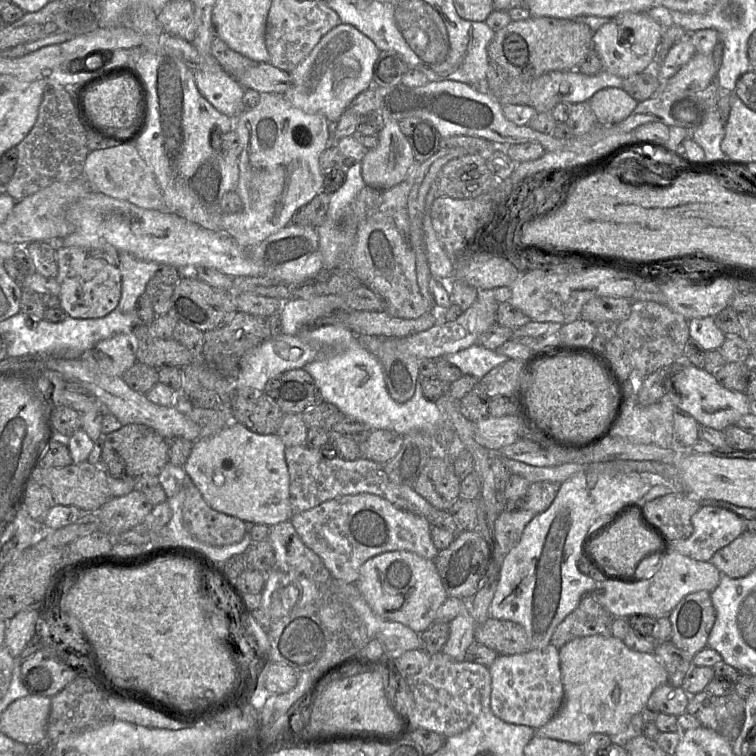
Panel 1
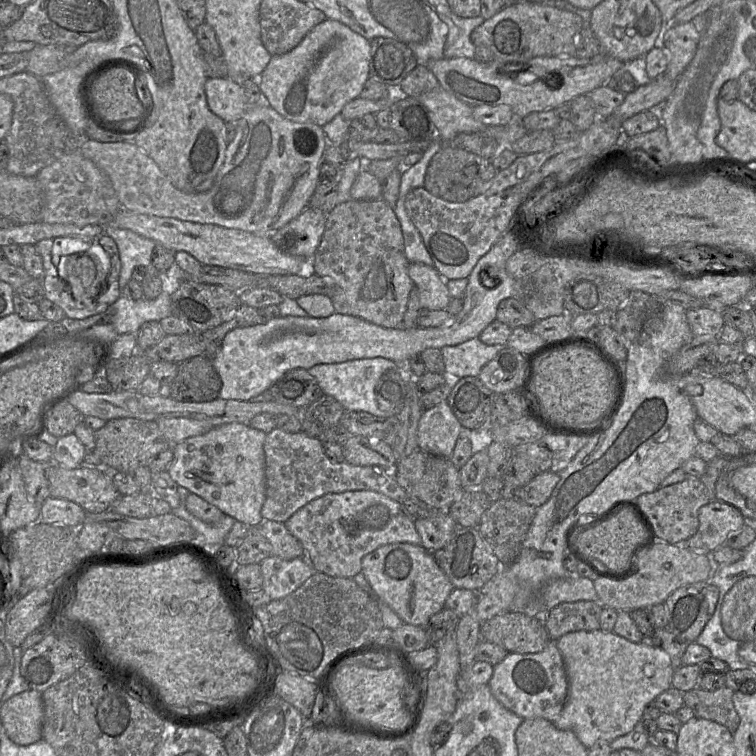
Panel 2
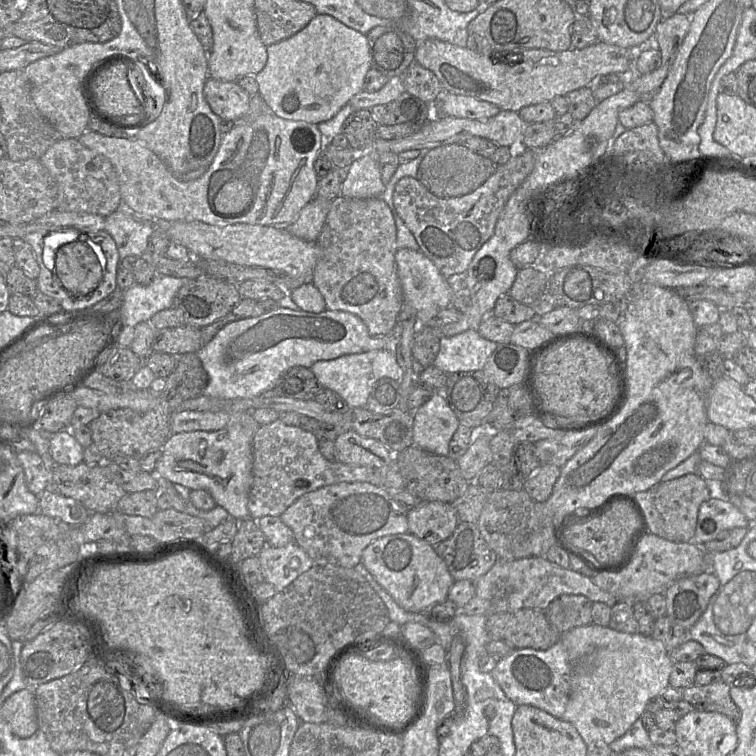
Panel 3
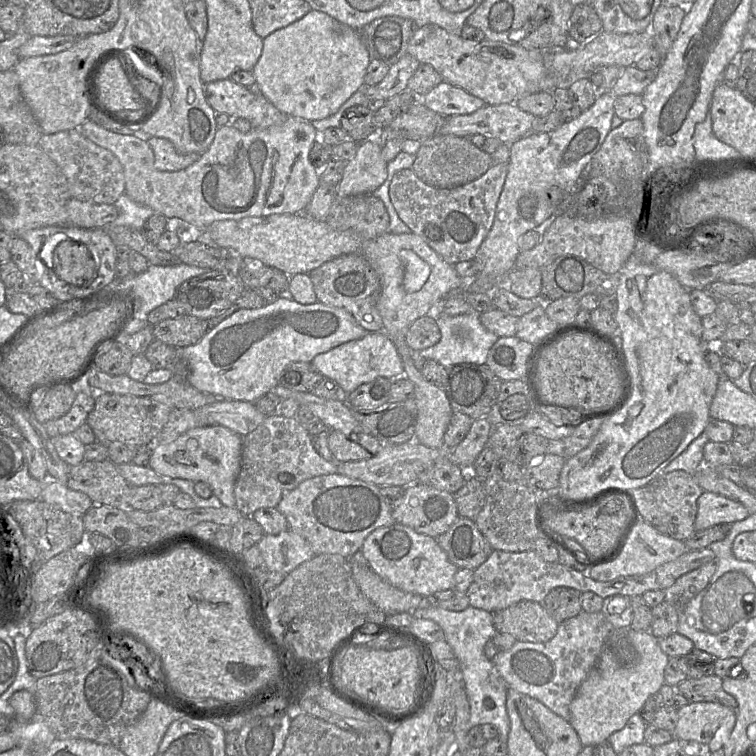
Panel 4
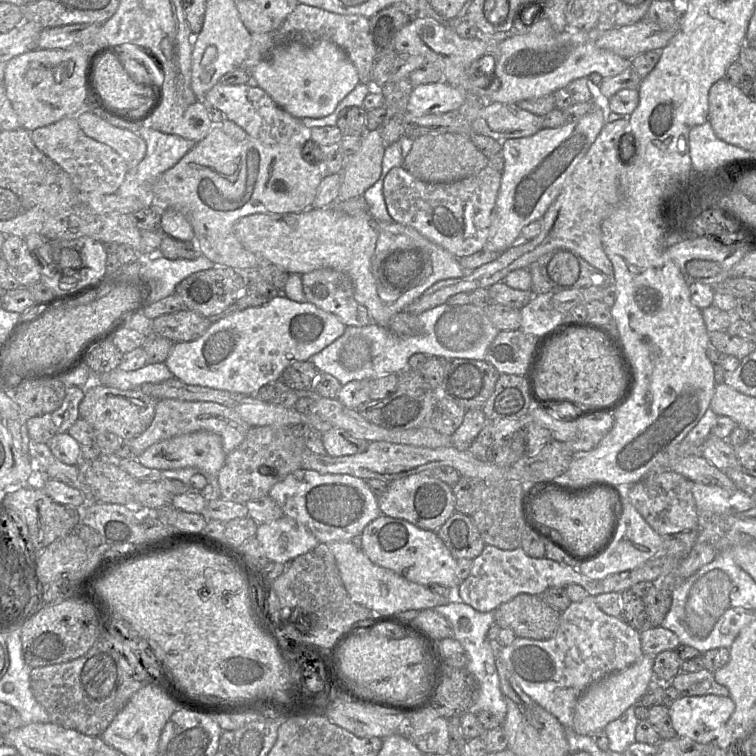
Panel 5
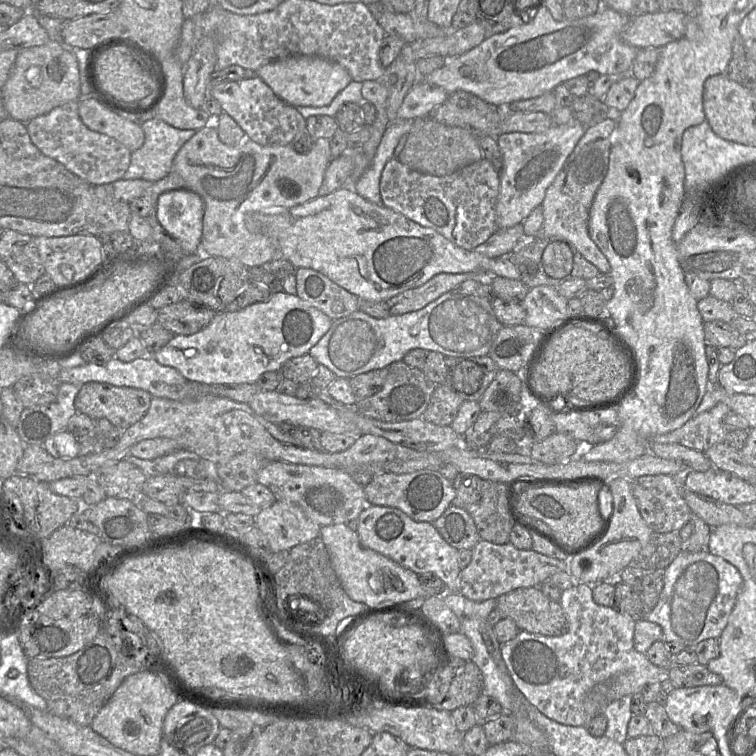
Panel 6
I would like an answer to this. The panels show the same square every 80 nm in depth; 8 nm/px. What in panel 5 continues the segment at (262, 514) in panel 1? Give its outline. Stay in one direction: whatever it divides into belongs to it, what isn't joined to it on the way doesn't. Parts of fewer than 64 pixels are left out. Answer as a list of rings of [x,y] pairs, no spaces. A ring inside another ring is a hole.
[[[197,431],[156,443],[141,453],[137,460],[145,467],[160,471],[194,468],[206,477],[210,484],[210,494],[221,496],[219,493],[218,475],[226,458],[227,454],[223,450],[219,435],[209,431]]]

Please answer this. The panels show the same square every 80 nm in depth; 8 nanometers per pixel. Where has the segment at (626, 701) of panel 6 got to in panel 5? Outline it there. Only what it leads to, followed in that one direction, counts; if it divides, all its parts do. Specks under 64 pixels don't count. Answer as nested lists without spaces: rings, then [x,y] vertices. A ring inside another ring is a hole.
[[[634,706],[629,707],[618,719],[610,722],[604,729],[609,740],[609,750],[622,754],[636,742],[635,732],[638,723]]]

